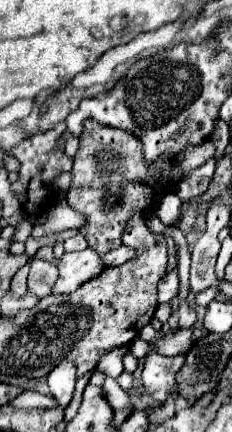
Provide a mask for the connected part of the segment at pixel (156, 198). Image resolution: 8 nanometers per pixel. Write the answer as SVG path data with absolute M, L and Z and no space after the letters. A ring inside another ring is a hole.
M87 120L87 124L83 126L85 132L79 136L79 150L73 160L73 170L71 170L73 182L67 192L67 204L75 212L85 216L85 224L79 228L79 232L84 234L89 247L99 254L105 254L122 245L121 236L127 220L135 212L143 216L151 216L161 204L163 196L173 192L175 184L183 180L187 172L195 170L205 160L213 157L216 150L212 141L206 140L200 145L189 144L183 152L171 156L169 160L161 156L157 162L153 162L161 174L161 178L155 178L151 174L151 164L145 160L143 148L135 136L131 136L125 130L101 126L95 120ZM103 158L107 162L103 162ZM109 196L117 196L117 202L111 206L105 202Z

